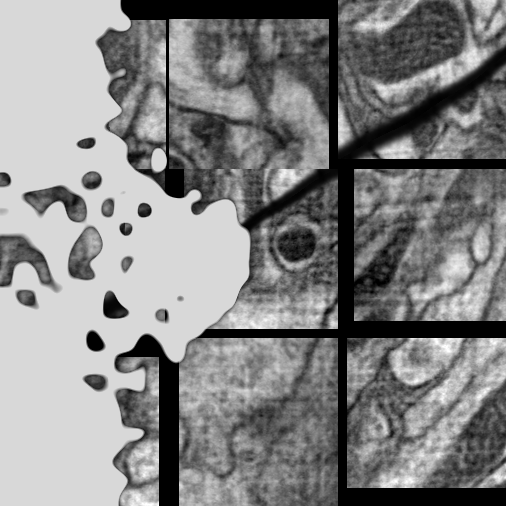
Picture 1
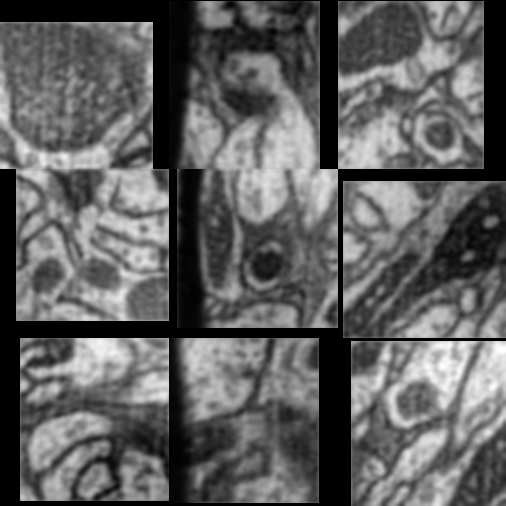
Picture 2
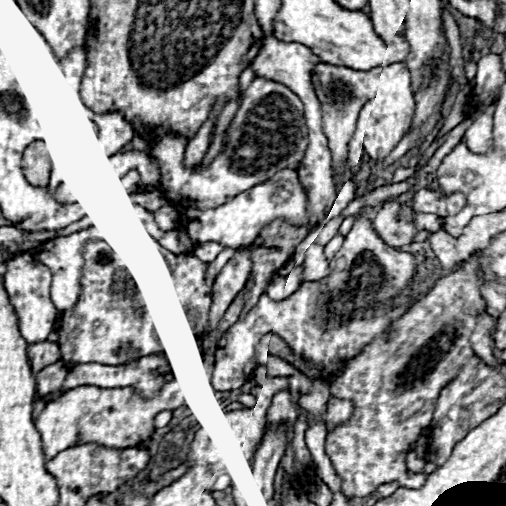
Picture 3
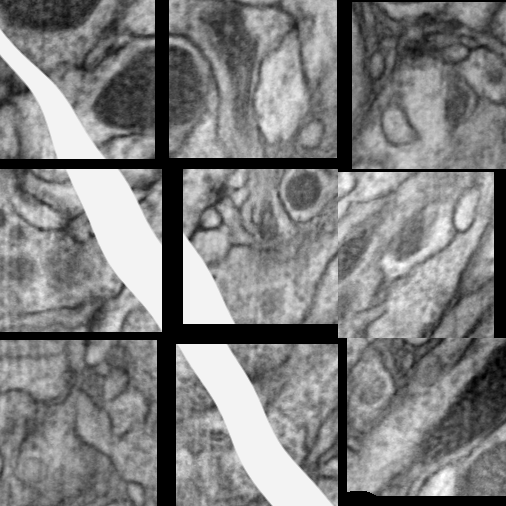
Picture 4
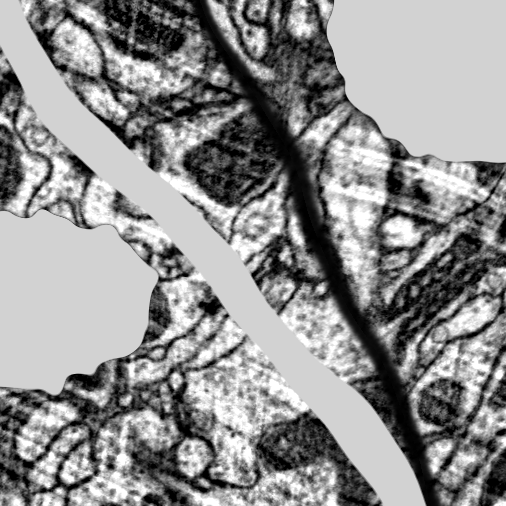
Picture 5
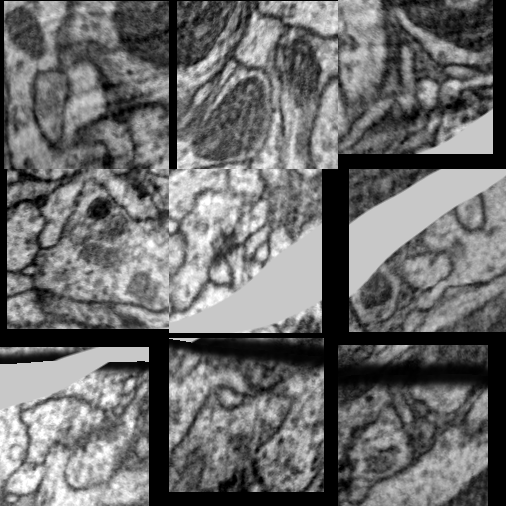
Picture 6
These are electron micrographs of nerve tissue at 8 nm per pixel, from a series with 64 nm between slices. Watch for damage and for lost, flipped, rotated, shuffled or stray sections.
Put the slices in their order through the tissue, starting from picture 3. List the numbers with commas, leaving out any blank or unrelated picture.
3, 6, 4, 1, 2, 5

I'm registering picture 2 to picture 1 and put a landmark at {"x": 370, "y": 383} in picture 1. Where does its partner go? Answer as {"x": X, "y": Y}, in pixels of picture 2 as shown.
{"x": 363, "y": 424}

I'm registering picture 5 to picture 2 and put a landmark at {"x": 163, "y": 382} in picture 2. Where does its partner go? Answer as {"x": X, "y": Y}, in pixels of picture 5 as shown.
{"x": 134, "y": 372}

